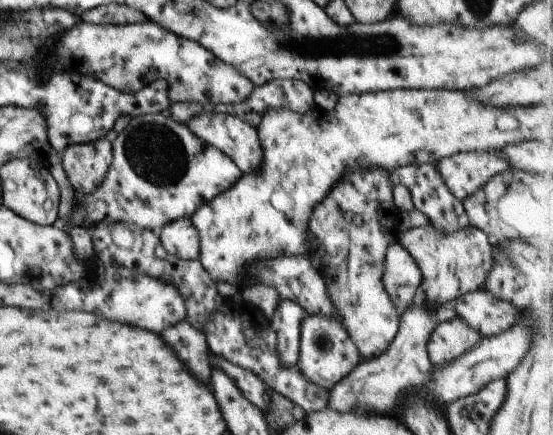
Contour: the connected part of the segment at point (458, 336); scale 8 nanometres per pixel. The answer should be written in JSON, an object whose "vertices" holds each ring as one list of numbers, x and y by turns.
{"vertices":[[459,317,438,322,431,332,427,352,433,366,447,366,481,342,482,336]]}

